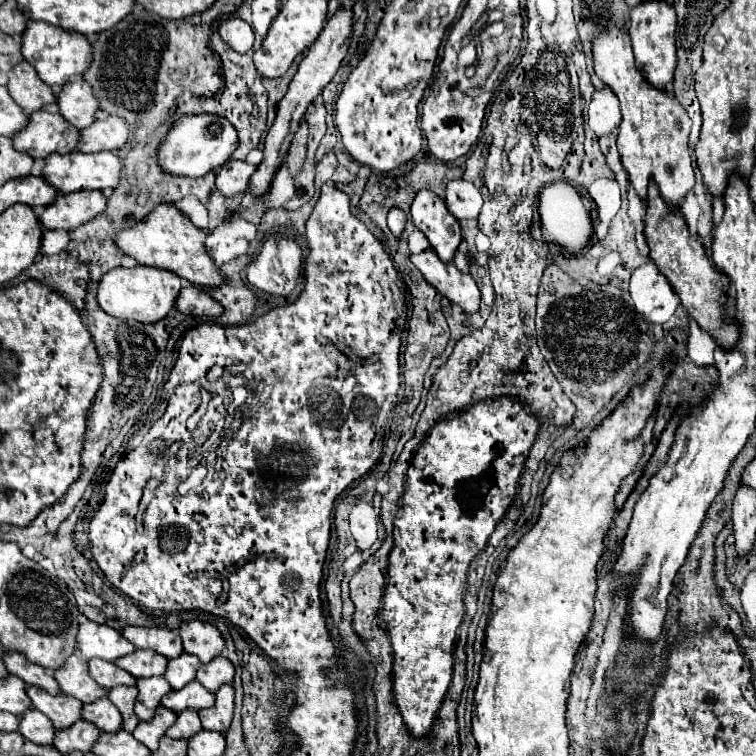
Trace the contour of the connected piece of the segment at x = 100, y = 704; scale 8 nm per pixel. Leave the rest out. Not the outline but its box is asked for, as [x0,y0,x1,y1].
[81,696,121,732]

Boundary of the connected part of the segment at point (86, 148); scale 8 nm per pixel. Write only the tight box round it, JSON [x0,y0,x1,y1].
[77,116,129,152]

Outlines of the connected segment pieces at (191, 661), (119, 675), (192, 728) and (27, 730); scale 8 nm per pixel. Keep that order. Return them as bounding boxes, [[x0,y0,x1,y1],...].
[[165,652,201,690],[89,658,135,690],[167,710,201,740],[19,708,55,744]]

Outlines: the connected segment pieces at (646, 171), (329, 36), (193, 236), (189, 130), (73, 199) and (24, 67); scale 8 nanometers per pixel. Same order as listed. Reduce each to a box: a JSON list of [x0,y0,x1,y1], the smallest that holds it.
[[593,24,695,208],[249,8,353,198],[115,204,223,286],[157,114,237,178],[39,190,105,230],[7,62,55,114]]

